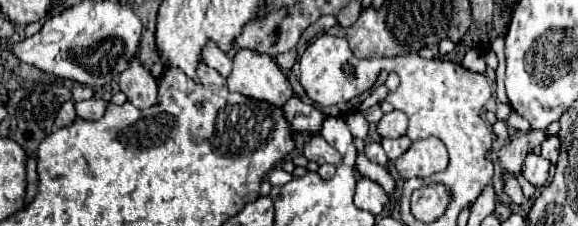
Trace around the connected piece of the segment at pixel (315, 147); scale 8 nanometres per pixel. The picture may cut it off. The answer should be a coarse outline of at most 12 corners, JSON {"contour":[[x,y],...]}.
{"contour":[[322,136],[310,138],[302,154],[338,166],[342,156]]}

